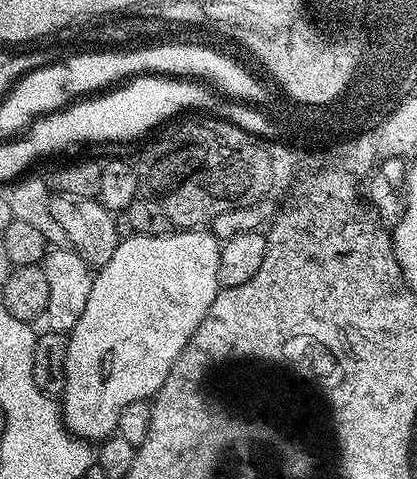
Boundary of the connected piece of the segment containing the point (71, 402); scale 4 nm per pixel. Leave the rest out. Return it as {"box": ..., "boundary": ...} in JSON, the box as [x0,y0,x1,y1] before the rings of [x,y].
{"box":[59,229,221,441],"boundary":[[[174,229],[165,235],[135,234],[118,242],[111,261],[94,274],[83,317],[79,317],[67,335],[69,352],[59,406],[65,426],[74,435],[86,441],[108,439],[116,432],[119,413],[131,401],[149,401],[157,394],[181,350],[215,301],[220,252],[221,243],[209,229]]]}

